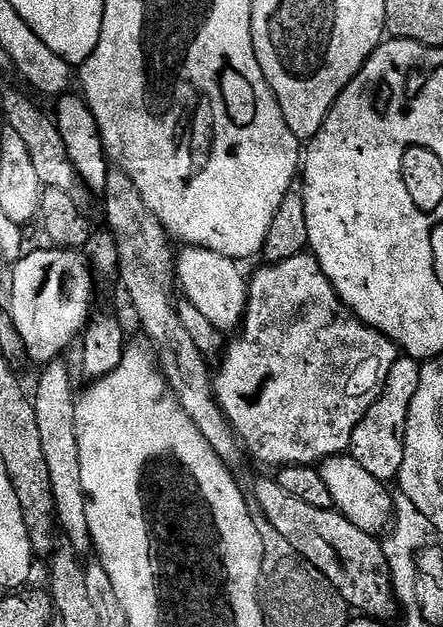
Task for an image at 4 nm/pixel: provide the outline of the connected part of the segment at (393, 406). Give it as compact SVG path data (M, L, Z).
M399 356L398 362L388 371L388 379L384 383L382 393L372 403L368 415L356 427L352 435L348 453L356 463L360 463L363 471L372 480L381 483L397 482L404 463L404 439L408 411L412 407L412 399L416 399L416 387L420 387L422 365L413 357Z

